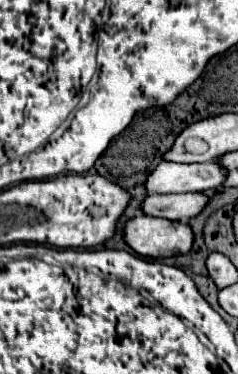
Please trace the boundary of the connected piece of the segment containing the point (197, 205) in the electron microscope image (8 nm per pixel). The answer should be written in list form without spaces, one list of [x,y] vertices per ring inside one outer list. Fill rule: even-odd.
[[[171,193],[171,195],[147,195],[143,201],[143,213],[153,217],[165,217],[173,221],[189,221],[197,217],[211,199],[205,193]]]

